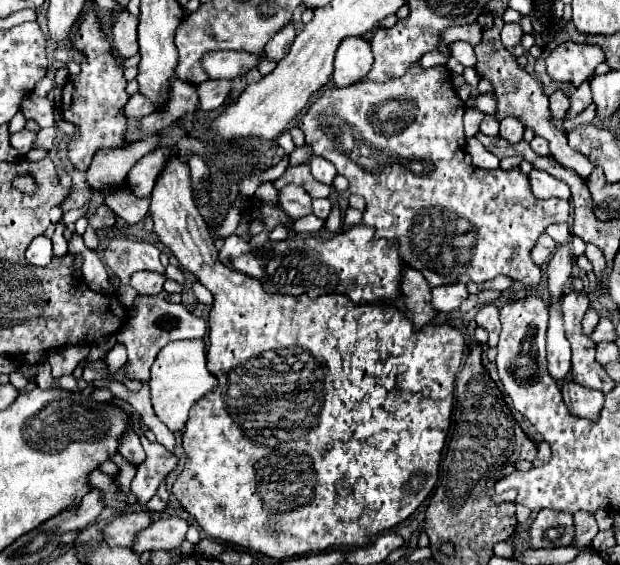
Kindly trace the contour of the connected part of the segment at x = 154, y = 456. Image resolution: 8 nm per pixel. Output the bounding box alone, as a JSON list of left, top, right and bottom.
[130,436,178,506]

